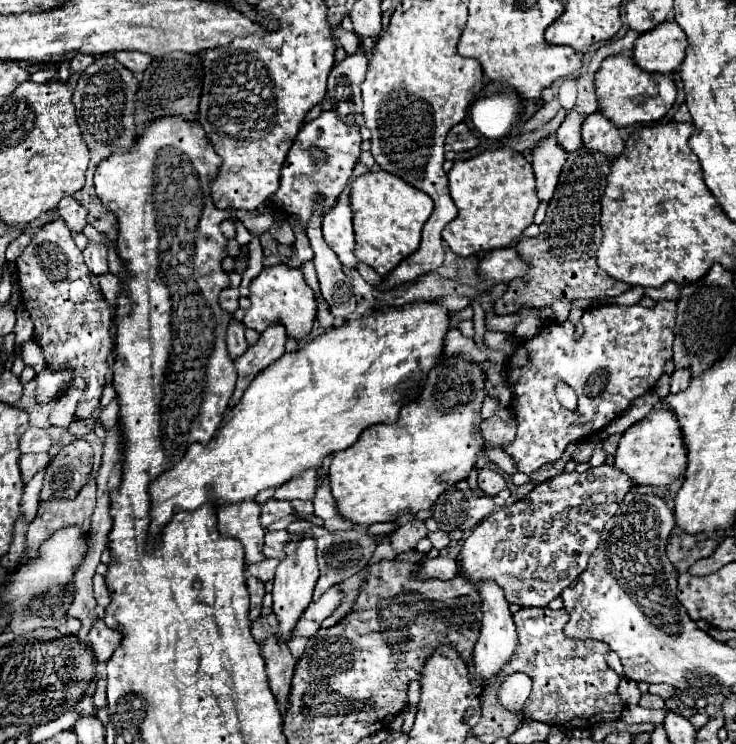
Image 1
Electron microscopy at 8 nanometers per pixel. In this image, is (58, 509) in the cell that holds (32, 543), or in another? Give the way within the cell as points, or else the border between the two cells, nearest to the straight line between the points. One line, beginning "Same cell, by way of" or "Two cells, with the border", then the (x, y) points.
Same cell, by way of (45, 523)

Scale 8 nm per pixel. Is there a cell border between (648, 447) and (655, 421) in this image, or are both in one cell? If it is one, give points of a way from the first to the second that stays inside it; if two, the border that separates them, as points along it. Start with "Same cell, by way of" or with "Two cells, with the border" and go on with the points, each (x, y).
Same cell, by way of (648, 434)

